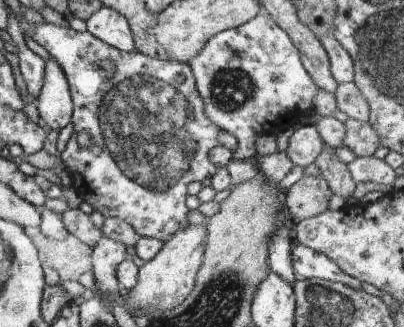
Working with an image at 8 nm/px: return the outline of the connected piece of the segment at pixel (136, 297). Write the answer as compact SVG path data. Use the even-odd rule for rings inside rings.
M189 224L178 230L163 242L162 250L139 268L139 277L134 288L131 288L126 302L133 309L168 310L180 304L192 290L195 278L202 264L207 237L207 224Z

